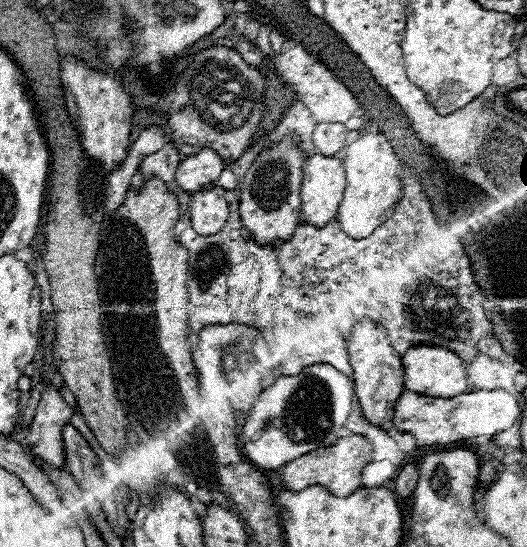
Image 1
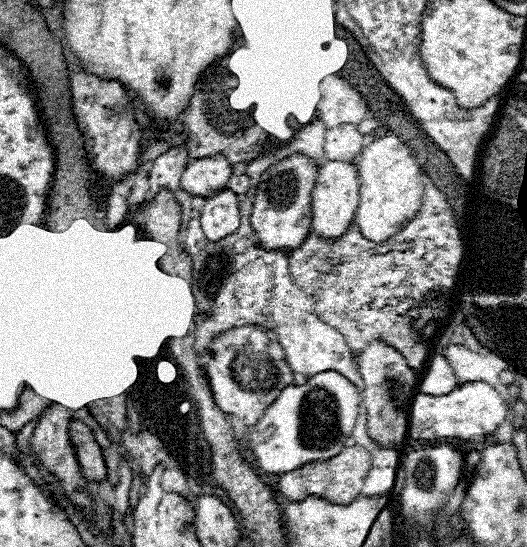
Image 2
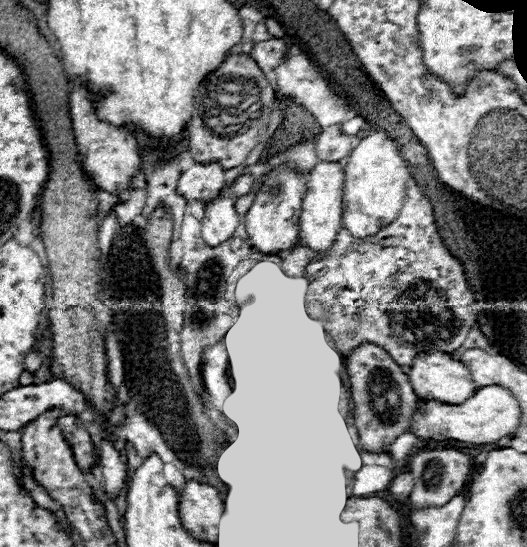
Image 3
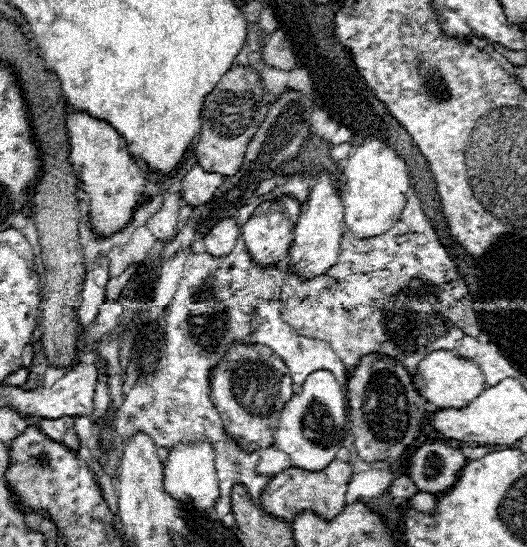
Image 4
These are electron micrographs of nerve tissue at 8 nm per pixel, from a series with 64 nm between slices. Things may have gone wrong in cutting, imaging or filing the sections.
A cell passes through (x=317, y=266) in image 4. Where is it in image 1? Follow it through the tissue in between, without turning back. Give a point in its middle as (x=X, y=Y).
(x=324, y=182)

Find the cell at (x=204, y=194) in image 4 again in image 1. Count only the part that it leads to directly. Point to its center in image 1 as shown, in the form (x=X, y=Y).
(x=201, y=172)

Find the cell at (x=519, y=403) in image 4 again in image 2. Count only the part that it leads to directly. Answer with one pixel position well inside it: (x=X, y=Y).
(x=476, y=411)

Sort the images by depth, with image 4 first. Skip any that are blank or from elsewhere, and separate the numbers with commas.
4, 3, 2, 1

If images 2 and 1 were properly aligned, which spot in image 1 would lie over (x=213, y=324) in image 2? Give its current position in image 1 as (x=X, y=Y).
(x=203, y=325)

